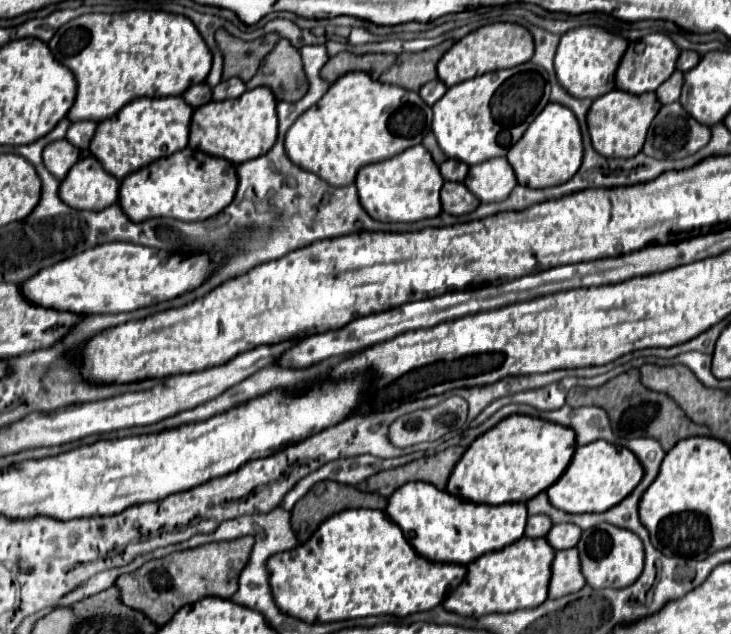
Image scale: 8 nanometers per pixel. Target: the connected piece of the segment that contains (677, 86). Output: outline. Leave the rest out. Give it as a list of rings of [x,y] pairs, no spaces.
[[[676,70],[658,90],[656,90],[656,96],[660,100],[660,104],[670,104],[670,102],[676,102],[680,98],[680,92],[682,92],[682,84],[684,84],[684,74],[680,70]]]

